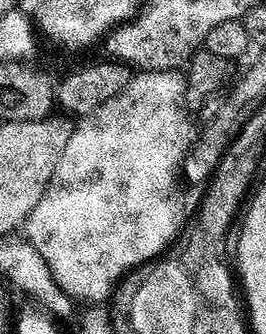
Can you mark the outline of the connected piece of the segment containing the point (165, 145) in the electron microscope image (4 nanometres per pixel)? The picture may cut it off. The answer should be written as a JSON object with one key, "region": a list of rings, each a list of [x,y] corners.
{"region":[[[176,69],[167,71],[137,71],[115,95],[115,99],[107,99],[103,107],[91,111],[86,117],[80,118],[73,126],[73,134],[67,141],[63,153],[55,165],[55,171],[48,183],[43,197],[33,208],[23,226],[24,238],[30,242],[41,254],[45,263],[50,267],[52,277],[56,285],[77,303],[108,302],[115,286],[130,270],[139,265],[146,264],[154,259],[160,258],[174,244],[175,238],[183,228],[183,217],[181,221],[181,201],[176,197],[177,173],[182,172],[185,164],[185,155],[189,151],[191,136],[189,137],[189,117],[185,103],[185,73]]]}

